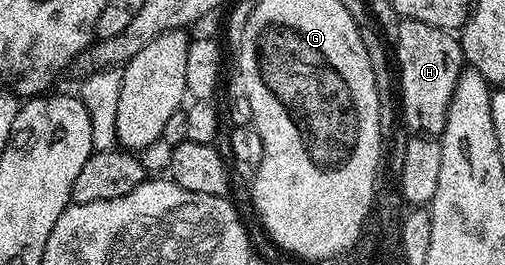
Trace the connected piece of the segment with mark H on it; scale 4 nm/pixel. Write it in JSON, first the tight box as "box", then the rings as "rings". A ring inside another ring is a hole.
{"box":[394,18,465,136],"rings":[[[411,18],[399,21],[398,36],[394,43],[396,49],[396,74],[400,76],[398,83],[398,100],[403,123],[406,123],[415,133],[426,136],[438,136],[447,122],[448,104],[451,103],[452,92],[465,65],[461,41],[453,34],[434,25],[424,24],[423,21],[414,21]]]}

